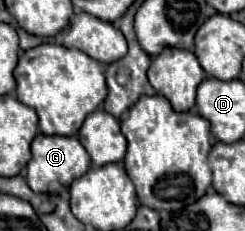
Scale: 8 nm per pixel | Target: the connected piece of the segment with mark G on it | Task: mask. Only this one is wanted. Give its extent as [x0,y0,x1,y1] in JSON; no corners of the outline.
[27,134,91,194]

